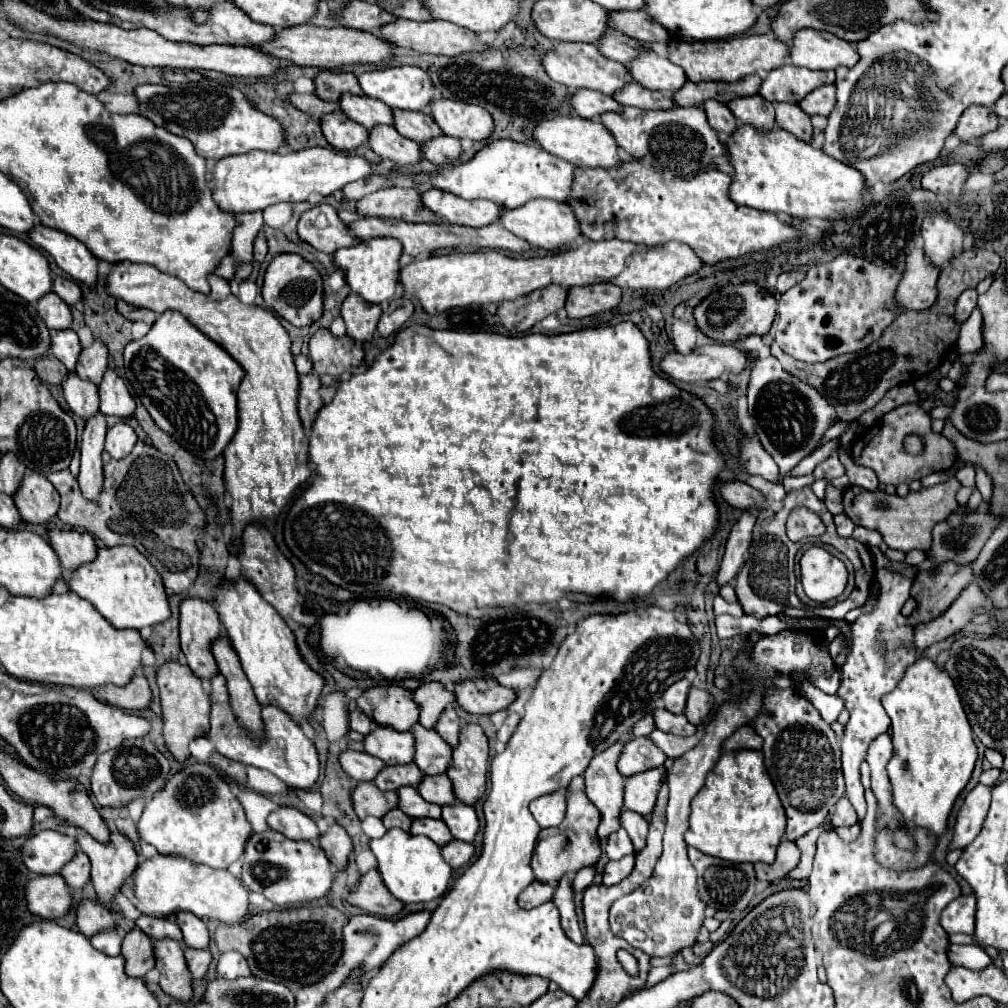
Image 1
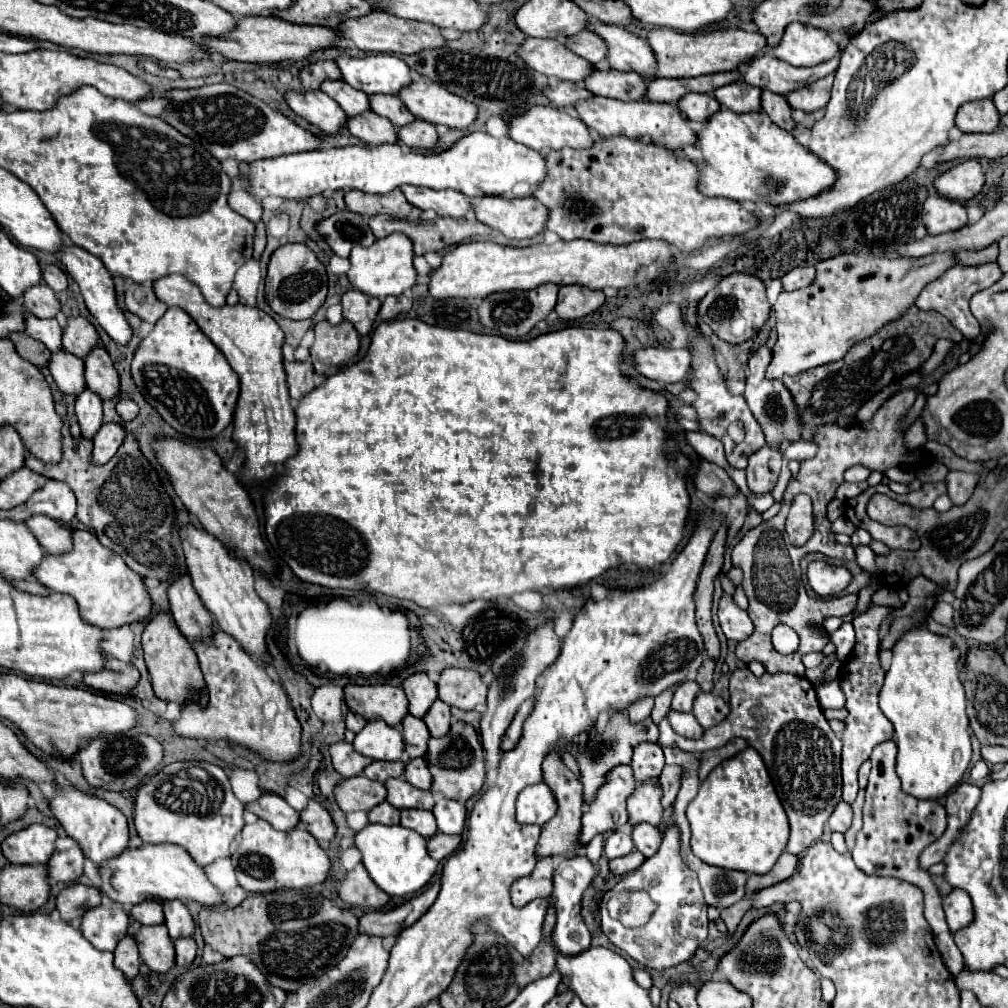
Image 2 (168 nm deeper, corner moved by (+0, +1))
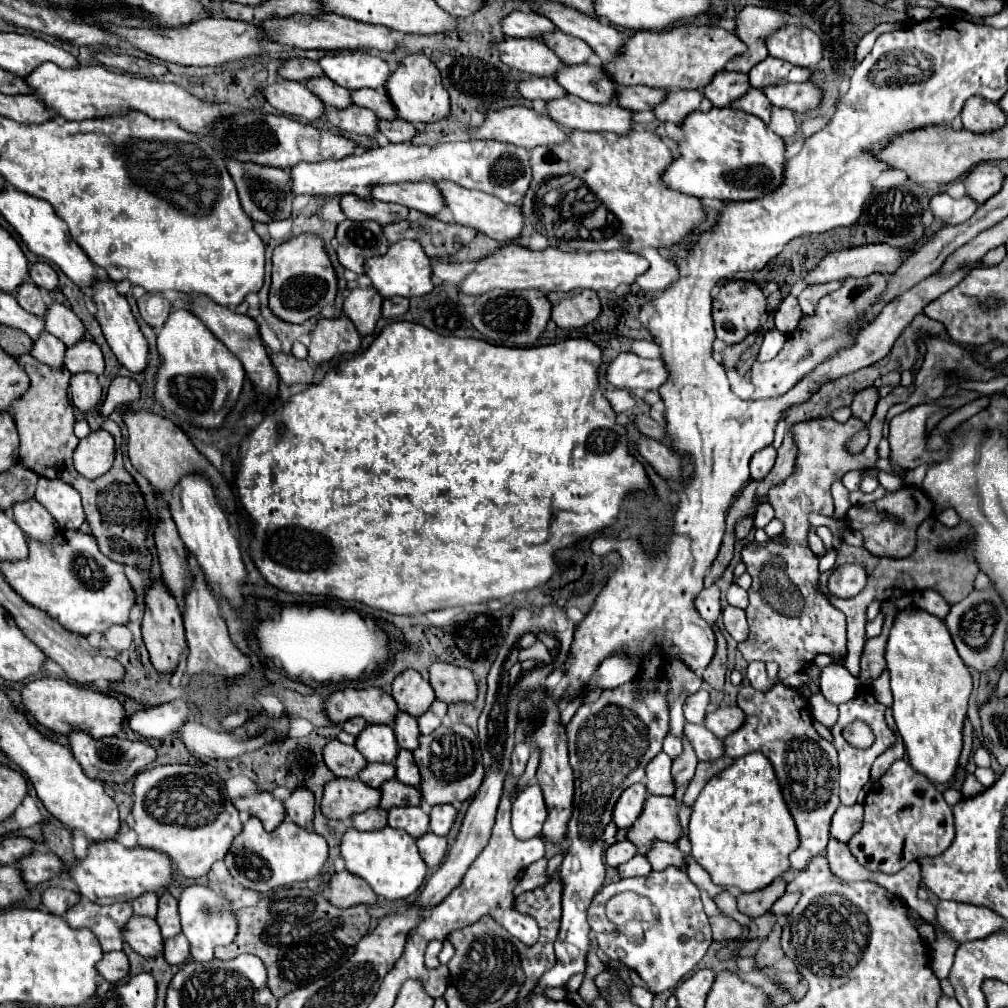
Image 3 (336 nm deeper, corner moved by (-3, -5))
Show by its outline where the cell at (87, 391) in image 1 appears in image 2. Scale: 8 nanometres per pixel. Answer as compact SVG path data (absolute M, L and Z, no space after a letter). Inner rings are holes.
M67 351L53 353L51 363L49 363L49 371L51 371L57 387L59 387L65 395L77 397L77 395L79 395L81 391L85 391L85 387L87 387L83 361L77 359L75 355L67 353Z

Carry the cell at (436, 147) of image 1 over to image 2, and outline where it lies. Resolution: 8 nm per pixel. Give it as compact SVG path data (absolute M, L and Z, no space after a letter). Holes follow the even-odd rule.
M417 119L415 123L411 123L407 127L401 127L397 131L397 135L413 151L419 151L419 149L431 151L431 149L437 147L437 141L439 141L435 125L431 125L427 121L421 121L421 119Z

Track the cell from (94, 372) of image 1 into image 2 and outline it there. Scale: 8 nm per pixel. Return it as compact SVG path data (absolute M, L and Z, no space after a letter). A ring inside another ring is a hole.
M69 317L69 325L63 333L63 349L77 355L79 359L85 359L93 347L99 345L99 333L97 329L83 317Z

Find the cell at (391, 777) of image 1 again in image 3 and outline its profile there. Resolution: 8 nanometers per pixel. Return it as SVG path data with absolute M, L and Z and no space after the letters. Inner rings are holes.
M368 763L362 771L360 771L360 781L364 781L366 785L378 789L384 781L394 779L396 775L396 767L392 763Z

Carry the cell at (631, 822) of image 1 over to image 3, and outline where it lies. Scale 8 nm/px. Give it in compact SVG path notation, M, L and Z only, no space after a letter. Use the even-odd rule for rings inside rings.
M656 841L652 845L652 849L648 851L648 861L652 865L654 871L662 871L666 867L680 867L684 869L686 867L686 861L684 861L684 853L680 853L680 849L676 845L670 845L670 843L662 843L662 841Z

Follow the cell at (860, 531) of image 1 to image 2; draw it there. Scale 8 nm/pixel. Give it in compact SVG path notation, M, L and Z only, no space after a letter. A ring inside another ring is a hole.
M839 517L837 521L833 521L831 529L833 529L833 533L847 533L847 535L853 535L857 531L857 527L847 517Z

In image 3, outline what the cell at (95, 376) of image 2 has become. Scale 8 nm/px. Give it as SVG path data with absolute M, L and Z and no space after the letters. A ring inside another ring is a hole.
M82 339L80 343L76 343L72 347L66 347L64 367L70 373L90 371L94 375L102 375L102 371L104 371L104 357L102 357L100 347L94 341Z

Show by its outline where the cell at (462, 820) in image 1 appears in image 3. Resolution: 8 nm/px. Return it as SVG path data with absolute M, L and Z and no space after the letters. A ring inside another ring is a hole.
M436 805L430 811L430 831L436 835L448 835L456 821L456 809L452 805Z

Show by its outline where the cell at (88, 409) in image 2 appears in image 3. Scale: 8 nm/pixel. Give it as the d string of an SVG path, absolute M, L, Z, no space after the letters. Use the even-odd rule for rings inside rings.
M94 373L72 375L72 379L70 379L70 399L82 413L86 413L86 411L90 411L92 407L98 405L100 393L102 393L102 387L100 387L100 381Z

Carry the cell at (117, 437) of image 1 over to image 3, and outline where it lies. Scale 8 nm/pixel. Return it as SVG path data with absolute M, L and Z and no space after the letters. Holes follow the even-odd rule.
M98 429L80 439L74 451L74 469L86 479L104 475L114 461L114 439L108 431Z

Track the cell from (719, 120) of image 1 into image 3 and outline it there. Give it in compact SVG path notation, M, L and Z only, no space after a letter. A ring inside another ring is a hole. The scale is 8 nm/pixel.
M670 91L668 97L664 97L664 101L660 101L652 111L660 121L680 123L688 113L708 109L712 109L712 103L698 91Z

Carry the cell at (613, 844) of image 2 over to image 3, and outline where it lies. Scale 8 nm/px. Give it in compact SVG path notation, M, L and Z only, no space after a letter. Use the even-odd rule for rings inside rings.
M616 841L614 845L610 845L608 849L606 849L606 853L604 853L604 859L606 859L606 863L610 865L610 867L618 867L618 865L622 865L624 861L630 861L634 855L638 853L638 849L636 849L636 845L632 845L632 841Z

